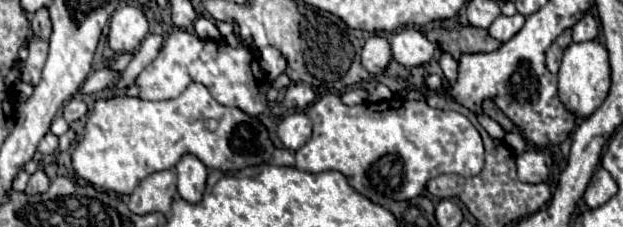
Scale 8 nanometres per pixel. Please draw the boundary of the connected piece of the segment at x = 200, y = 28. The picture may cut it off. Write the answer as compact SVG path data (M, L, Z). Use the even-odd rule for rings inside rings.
M199 17L199 19L195 21L195 33L197 33L201 39L213 39L213 41L221 39L215 23L211 23L211 21L205 19L205 17Z

